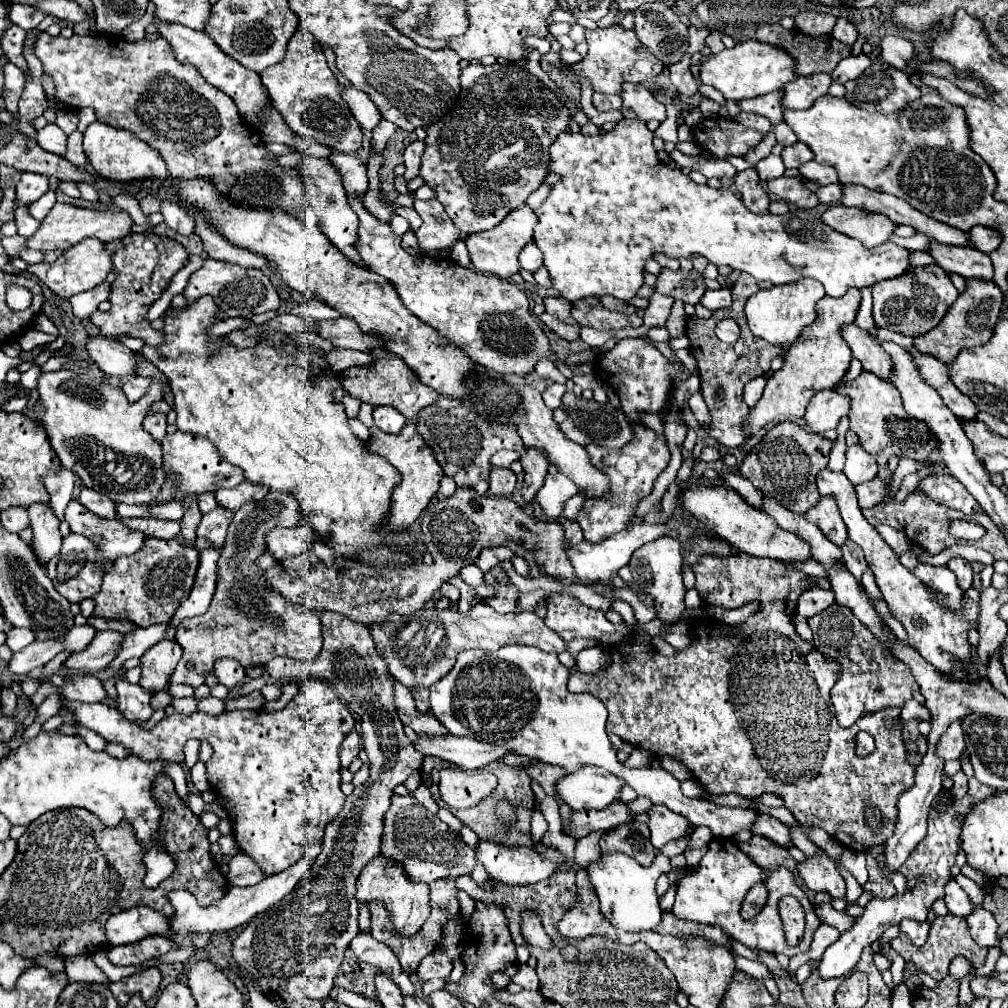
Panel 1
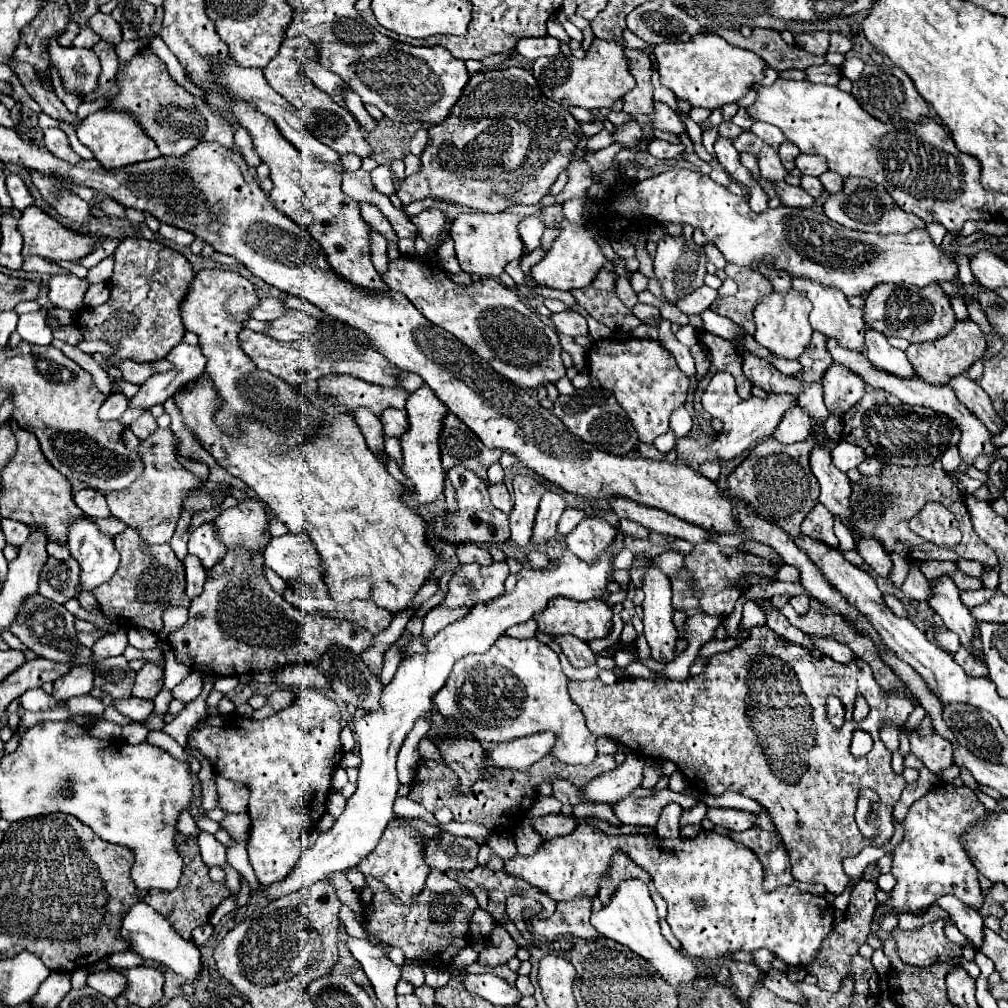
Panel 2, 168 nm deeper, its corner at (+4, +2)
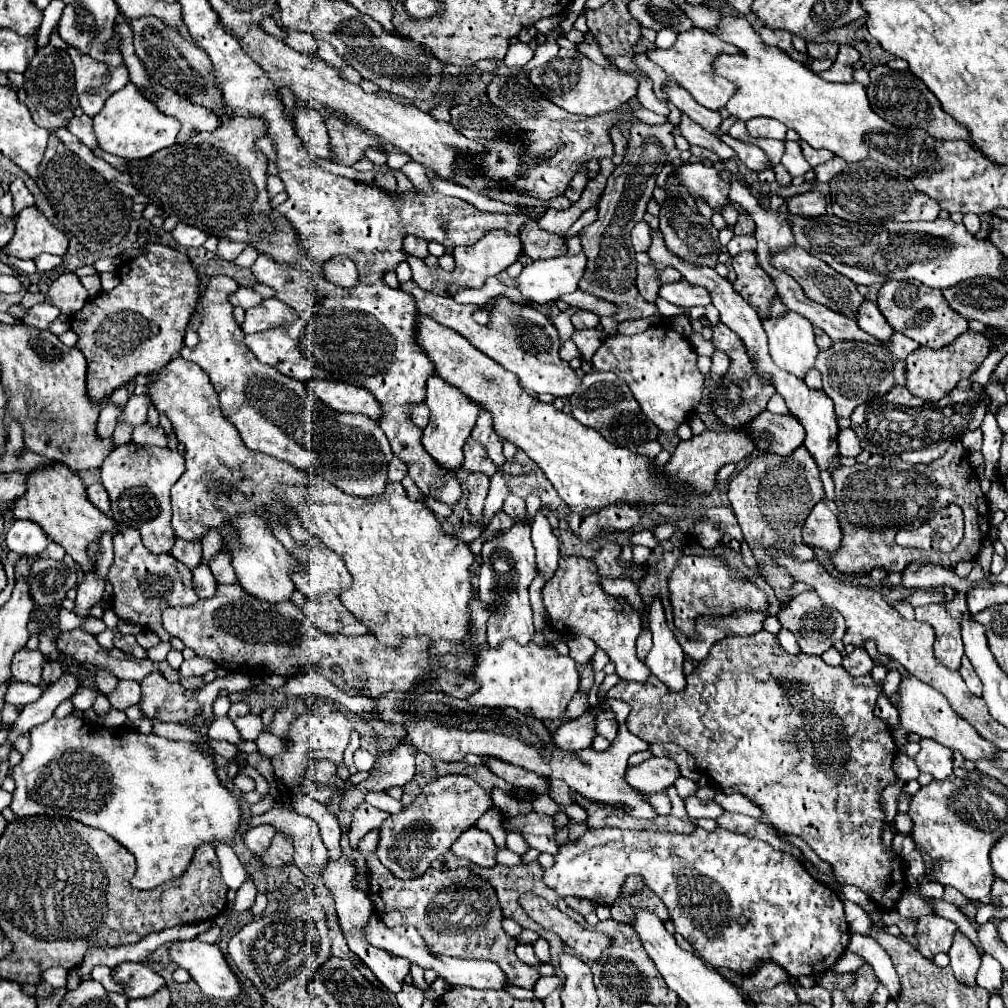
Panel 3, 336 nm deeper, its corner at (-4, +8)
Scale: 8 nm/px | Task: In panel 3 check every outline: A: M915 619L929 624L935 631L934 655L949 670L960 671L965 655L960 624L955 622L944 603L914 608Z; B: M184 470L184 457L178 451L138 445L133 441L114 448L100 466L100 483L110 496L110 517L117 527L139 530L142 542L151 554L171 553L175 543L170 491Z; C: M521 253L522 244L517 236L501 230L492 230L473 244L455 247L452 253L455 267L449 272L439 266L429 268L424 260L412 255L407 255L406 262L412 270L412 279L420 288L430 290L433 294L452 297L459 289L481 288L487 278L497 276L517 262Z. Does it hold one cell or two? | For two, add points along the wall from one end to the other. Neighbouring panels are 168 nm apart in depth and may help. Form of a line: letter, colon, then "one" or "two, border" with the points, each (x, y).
A: one
B: one
C: one

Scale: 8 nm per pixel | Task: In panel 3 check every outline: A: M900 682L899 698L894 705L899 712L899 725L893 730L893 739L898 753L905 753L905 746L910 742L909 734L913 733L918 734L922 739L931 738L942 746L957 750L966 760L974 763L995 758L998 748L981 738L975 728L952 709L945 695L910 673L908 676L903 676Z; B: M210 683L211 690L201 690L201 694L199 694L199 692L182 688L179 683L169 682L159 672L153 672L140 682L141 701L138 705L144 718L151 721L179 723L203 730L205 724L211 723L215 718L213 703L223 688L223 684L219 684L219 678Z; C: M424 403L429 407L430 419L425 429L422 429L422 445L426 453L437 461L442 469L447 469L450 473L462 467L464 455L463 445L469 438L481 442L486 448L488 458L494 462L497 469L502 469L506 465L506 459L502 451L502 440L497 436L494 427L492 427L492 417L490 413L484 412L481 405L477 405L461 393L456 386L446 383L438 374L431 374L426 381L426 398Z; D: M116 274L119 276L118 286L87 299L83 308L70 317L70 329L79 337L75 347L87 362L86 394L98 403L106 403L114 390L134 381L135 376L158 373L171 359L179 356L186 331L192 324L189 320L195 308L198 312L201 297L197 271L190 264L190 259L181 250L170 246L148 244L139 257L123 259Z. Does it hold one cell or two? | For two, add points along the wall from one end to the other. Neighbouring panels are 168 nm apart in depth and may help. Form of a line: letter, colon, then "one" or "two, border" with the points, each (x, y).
A: one
B: one
C: two, border (483, 412), (476, 418), (469, 434), (470, 437)
D: one

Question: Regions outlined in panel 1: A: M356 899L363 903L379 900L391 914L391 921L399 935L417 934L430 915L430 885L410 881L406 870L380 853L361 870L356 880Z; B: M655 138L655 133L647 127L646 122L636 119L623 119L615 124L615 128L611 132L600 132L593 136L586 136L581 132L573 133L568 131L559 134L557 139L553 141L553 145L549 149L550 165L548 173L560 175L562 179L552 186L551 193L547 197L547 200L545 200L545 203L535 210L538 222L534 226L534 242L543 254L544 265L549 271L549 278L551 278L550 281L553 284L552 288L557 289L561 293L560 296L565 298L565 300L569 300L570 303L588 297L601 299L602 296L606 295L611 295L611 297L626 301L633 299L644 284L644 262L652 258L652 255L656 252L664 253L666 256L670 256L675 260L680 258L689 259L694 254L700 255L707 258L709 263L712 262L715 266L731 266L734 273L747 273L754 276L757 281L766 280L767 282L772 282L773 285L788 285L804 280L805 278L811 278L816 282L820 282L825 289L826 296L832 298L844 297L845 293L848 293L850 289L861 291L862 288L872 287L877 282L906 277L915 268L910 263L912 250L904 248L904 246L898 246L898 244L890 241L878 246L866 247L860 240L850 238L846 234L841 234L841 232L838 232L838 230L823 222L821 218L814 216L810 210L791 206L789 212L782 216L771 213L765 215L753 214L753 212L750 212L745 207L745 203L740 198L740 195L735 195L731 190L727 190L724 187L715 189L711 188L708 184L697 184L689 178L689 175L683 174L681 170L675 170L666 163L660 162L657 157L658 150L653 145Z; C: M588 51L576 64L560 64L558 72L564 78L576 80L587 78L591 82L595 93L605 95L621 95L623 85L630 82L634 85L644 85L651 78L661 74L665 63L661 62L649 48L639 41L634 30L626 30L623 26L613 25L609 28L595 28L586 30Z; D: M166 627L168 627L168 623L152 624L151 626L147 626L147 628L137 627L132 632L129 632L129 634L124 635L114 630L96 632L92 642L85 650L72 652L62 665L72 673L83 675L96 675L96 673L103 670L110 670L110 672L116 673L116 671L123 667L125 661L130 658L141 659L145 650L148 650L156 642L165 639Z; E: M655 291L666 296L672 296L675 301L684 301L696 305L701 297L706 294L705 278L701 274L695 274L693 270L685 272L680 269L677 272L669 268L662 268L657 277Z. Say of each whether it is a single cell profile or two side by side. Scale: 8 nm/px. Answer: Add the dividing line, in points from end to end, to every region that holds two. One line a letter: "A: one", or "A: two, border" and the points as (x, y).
A: one
B: one
C: one
D: two, border (122, 635), (120, 645), (113, 658), (105, 667), (106, 669)
E: one

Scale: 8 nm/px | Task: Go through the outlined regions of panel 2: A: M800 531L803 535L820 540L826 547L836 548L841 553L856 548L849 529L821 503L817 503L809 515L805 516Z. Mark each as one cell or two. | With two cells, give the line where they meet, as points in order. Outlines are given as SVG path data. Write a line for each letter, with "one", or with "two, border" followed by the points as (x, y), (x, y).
A: two, border (834, 517), (833, 531), (837, 538), (838, 548)

